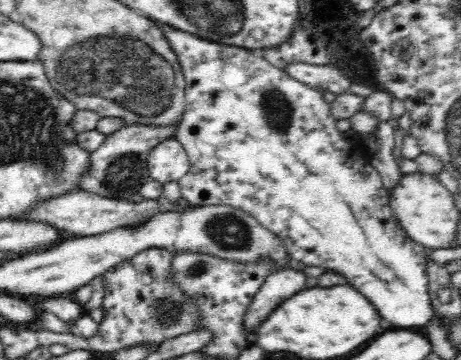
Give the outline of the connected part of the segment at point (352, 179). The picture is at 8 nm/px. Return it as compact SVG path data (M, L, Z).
M161 24L161 30L165 32L170 48L177 55L186 82L186 110L175 133L175 138L183 145L190 160L190 171L178 181L182 199L186 199L190 206L227 205L238 207L252 214L263 228L270 230L282 239L291 259L297 259L306 266L333 270L334 273L344 276L345 281L356 287L360 293L364 293L376 305L376 309L380 311L380 315L386 321L390 321L392 325L396 325L398 328L424 331L424 327L428 327L428 323L434 317L428 291L427 259L429 249L416 243L408 236L406 230L398 225L398 220L394 217L394 212L388 204L388 191L384 188L380 173L371 163L366 163L364 159L356 161L358 149L352 149L352 141L348 138L345 139L342 132L336 128L337 119L332 117L330 102L324 100L323 91L292 79L283 69L272 65L266 58L254 51L208 41L208 39L166 24Z

